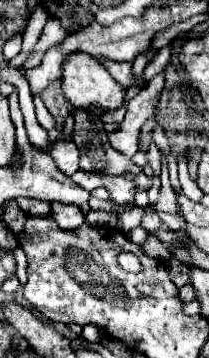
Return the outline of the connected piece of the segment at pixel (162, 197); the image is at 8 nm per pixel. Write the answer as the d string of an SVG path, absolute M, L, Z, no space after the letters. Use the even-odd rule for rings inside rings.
M161 187L159 191L159 201L155 203L157 211L167 211L167 213L179 213L177 209L177 197L173 187Z

